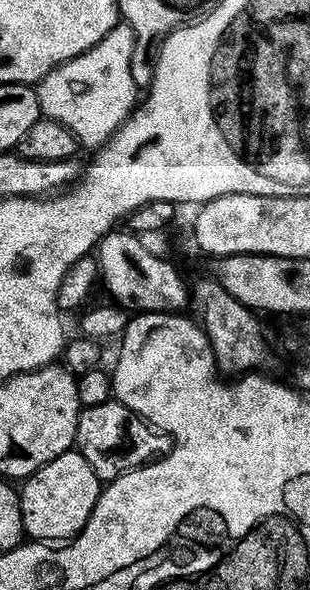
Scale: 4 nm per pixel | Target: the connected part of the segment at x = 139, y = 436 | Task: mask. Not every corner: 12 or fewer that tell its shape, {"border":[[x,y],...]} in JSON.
{"border":[[121,400],[87,405],[74,443],[102,483],[151,460],[160,433]]}

